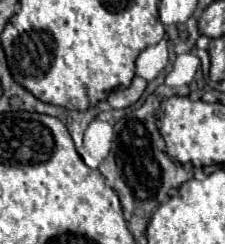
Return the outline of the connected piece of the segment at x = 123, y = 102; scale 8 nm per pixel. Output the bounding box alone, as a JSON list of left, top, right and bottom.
[108,76,148,108]

